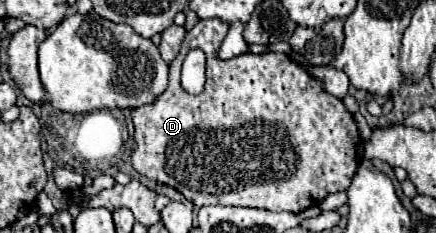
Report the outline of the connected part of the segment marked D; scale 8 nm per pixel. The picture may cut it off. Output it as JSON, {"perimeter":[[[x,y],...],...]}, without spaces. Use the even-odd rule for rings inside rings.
{"perimeter":[[[219,18],[199,20],[195,24],[195,28],[187,32],[187,36],[185,36],[185,40],[181,44],[179,54],[169,64],[169,86],[167,86],[167,90],[159,96],[159,100],[155,104],[147,104],[147,106],[131,110],[133,124],[135,124],[135,136],[133,138],[137,142],[137,148],[133,150],[133,156],[131,156],[133,168],[141,176],[145,176],[149,180],[155,180],[155,182],[161,182],[165,186],[175,188],[177,192],[181,192],[195,206],[205,206],[205,204],[223,204],[225,206],[225,204],[229,204],[229,206],[261,208],[261,210],[271,210],[271,212],[295,212],[295,214],[299,214],[299,212],[307,210],[309,206],[313,206],[313,202],[317,206],[327,194],[333,194],[333,192],[339,192],[339,190],[347,190],[349,184],[351,184],[351,178],[353,178],[353,174],[357,170],[357,166],[363,160],[363,140],[361,140],[361,136],[357,132],[357,124],[355,124],[353,116],[345,110],[343,102],[339,98],[331,96],[329,92],[325,92],[325,88],[321,86],[321,82],[315,80],[315,78],[311,78],[309,72],[303,66],[299,66],[293,58],[289,58],[287,54],[275,54],[275,52],[251,54],[251,52],[245,52],[245,54],[241,54],[237,58],[231,58],[231,60],[217,60],[215,52],[219,50],[221,42],[223,42],[223,38],[227,34],[227,28],[229,28],[229,24],[225,20],[219,20]],[[191,48],[201,48],[207,54],[207,86],[197,96],[187,94],[181,88],[181,84],[179,84],[181,62],[183,62],[185,54]]]}

